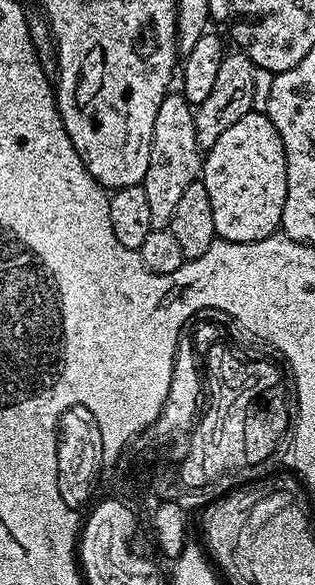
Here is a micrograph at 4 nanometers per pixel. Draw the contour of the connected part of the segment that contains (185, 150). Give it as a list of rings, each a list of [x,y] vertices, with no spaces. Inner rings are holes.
[[[168,92],[161,107],[157,107],[157,120],[153,122],[153,143],[149,151],[149,171],[145,171],[142,183],[145,199],[149,203],[149,215],[153,219],[152,229],[170,226],[173,210],[177,208],[182,193],[189,188],[189,183],[200,180],[204,156],[204,150],[197,143],[194,108],[183,98],[182,92]]]

